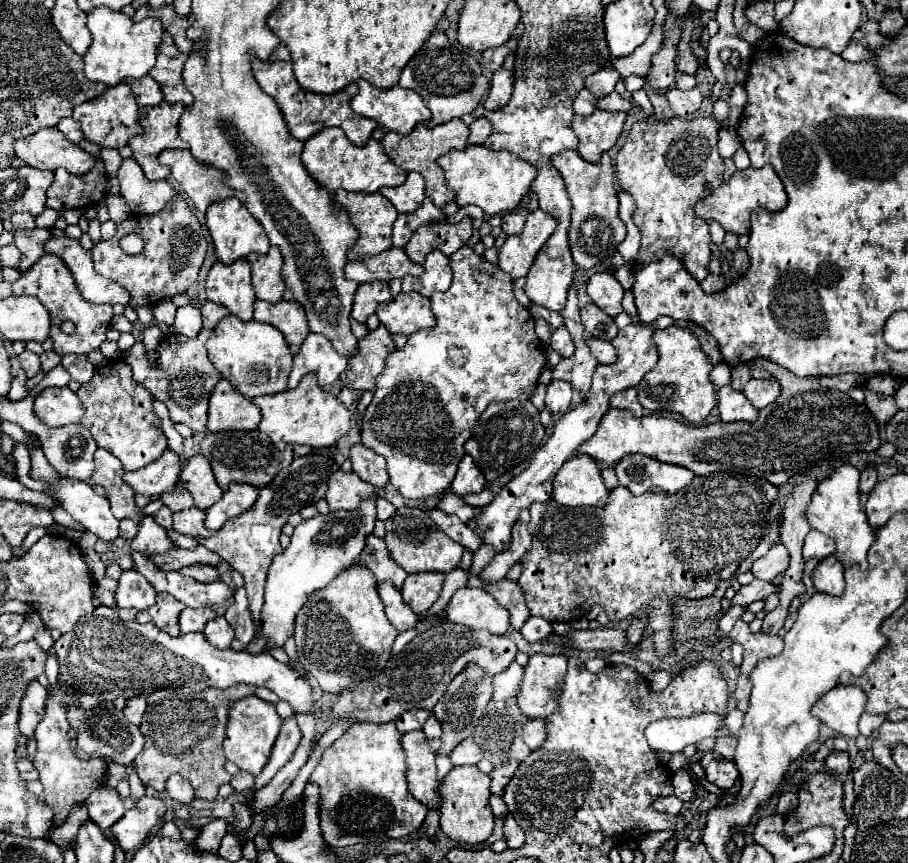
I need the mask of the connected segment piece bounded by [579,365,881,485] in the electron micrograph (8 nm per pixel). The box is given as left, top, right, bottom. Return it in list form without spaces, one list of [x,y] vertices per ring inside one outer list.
[[[775,365],[771,375],[779,379],[781,395],[773,405],[761,409],[759,417],[751,423],[717,421],[709,425],[685,425],[671,417],[645,415],[639,419],[629,411],[609,409],[597,433],[579,447],[579,453],[587,453],[603,465],[615,465],[629,453],[643,453],[663,463],[683,465],[695,475],[731,471],[783,485],[797,473],[807,473],[823,461],[879,449],[881,427],[869,409],[865,409],[865,403],[857,403],[841,391],[821,387],[817,377],[797,377],[779,365]]]

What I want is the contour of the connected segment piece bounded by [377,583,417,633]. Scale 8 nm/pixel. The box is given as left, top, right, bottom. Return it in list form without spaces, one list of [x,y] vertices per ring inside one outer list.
[[[379,583],[377,591],[379,591],[379,597],[385,605],[385,613],[387,613],[387,619],[391,621],[391,625],[399,633],[403,633],[407,629],[413,629],[415,623],[417,623],[417,615],[413,613],[413,609],[407,607],[401,593],[397,589],[393,589],[391,583]]]

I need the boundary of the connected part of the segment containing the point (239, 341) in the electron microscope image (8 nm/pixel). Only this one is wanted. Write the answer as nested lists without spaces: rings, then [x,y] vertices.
[[[227,315],[219,321],[213,337],[207,341],[209,359],[215,369],[231,381],[231,385],[247,399],[257,395],[281,393],[287,389],[287,377],[291,373],[291,349],[285,345],[281,331],[259,321],[241,321],[235,315]]]

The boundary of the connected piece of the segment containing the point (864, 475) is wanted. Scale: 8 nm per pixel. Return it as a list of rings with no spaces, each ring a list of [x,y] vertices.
[[[867,467],[865,471],[861,471],[861,483],[859,483],[859,489],[863,493],[869,493],[877,483],[877,469],[875,467]]]

